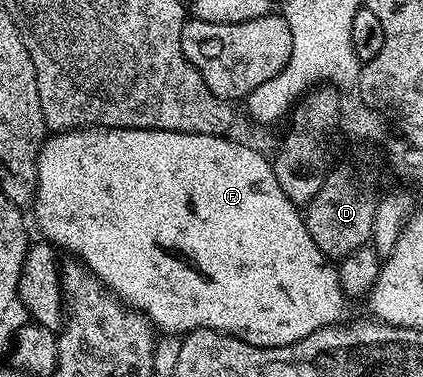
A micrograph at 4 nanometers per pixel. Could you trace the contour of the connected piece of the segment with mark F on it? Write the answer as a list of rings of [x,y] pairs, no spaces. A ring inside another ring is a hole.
[[[81,127],[74,131],[56,131],[43,140],[37,161],[37,189],[35,190],[35,223],[46,242],[56,248],[72,251],[74,258],[88,267],[104,285],[127,306],[140,311],[163,333],[186,333],[198,327],[223,331],[249,345],[284,347],[309,337],[317,329],[330,327],[342,320],[345,296],[339,284],[336,264],[313,245],[307,220],[277,185],[271,159],[255,147],[234,143],[231,137],[198,135],[165,129],[137,129],[136,127]]]

